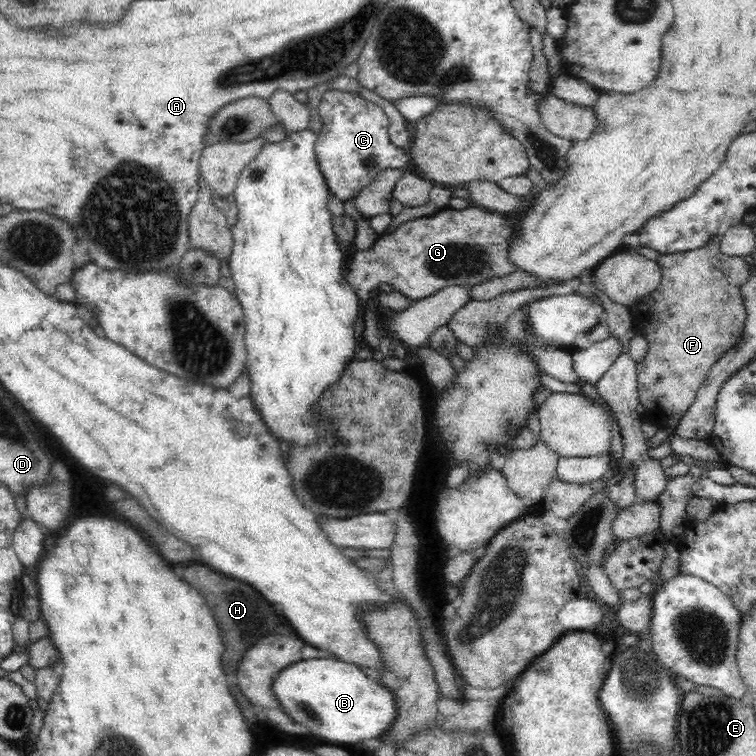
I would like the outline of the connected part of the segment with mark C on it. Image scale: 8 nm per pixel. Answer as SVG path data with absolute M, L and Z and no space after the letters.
M329 89L320 100L319 114L323 128L315 146L318 167L330 192L345 204L349 205L364 186L372 184L382 170L406 168L409 164L409 155L394 149L388 141L390 122L384 110L358 92Z

